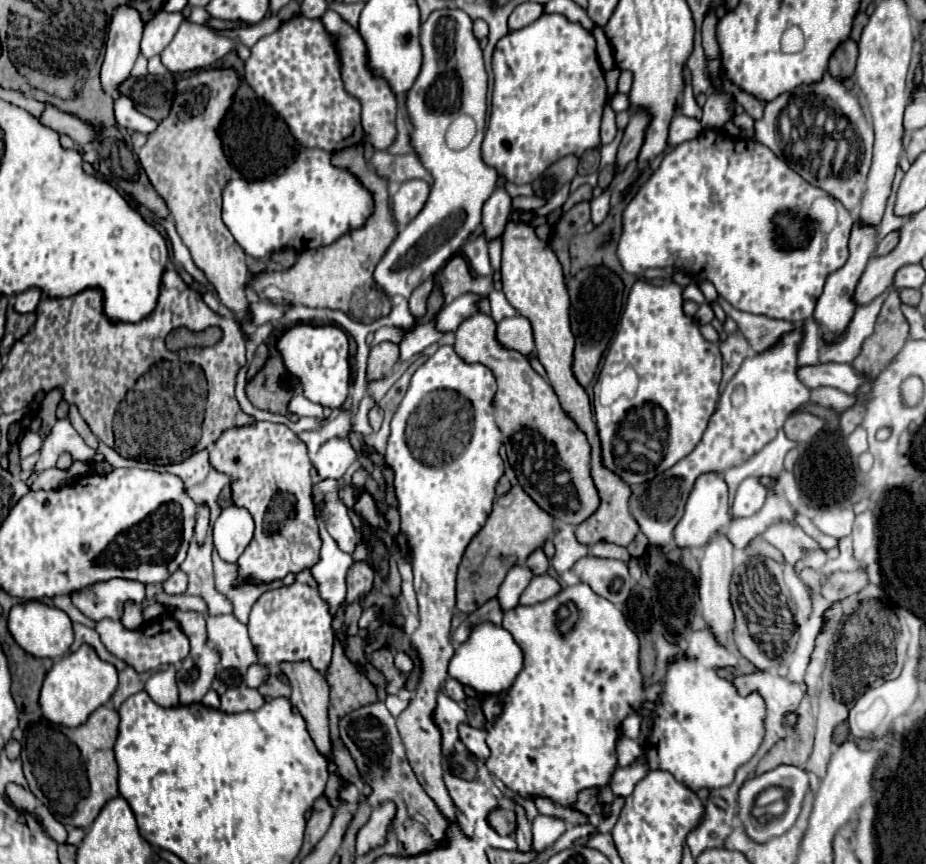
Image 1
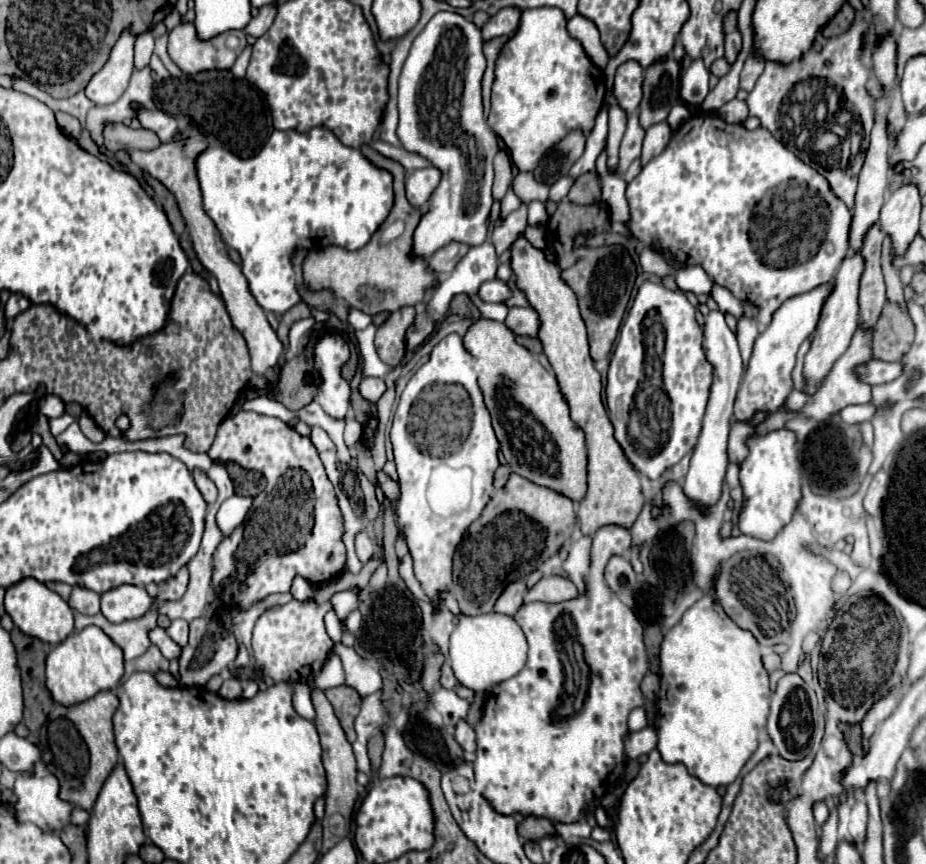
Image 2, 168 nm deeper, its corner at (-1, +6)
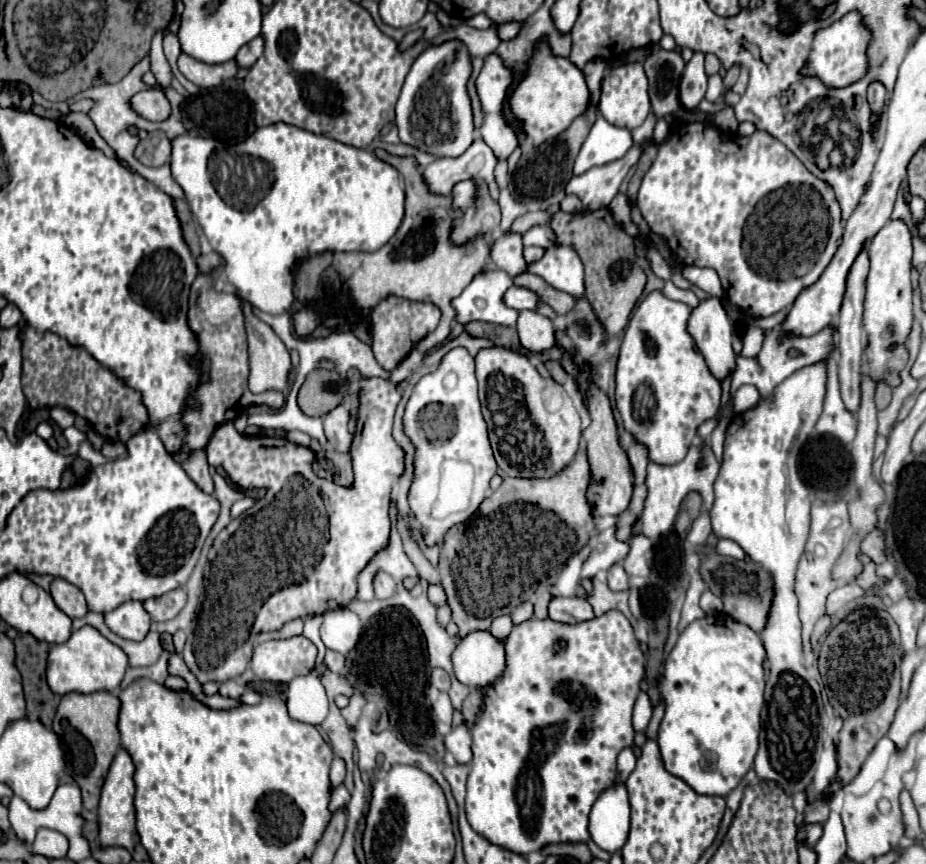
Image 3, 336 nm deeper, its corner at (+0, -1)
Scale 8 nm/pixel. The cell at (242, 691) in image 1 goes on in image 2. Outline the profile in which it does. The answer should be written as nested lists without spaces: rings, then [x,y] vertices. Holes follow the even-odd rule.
[[[229,678],[229,680],[223,682],[223,686],[219,690],[219,696],[225,698],[225,700],[239,700],[241,698],[241,692],[243,692],[241,682],[237,678]]]

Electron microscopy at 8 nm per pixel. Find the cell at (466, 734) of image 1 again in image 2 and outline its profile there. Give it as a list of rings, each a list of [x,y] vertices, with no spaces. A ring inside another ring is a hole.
[[[461,720],[461,722],[457,724],[455,738],[457,738],[457,742],[461,744],[461,748],[463,748],[467,754],[473,754],[473,752],[477,750],[477,736],[475,736],[473,728],[471,728],[465,720]]]

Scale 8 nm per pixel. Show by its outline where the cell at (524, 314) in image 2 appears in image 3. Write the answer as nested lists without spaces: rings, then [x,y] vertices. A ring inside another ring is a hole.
[[[520,311],[516,329],[520,335],[522,347],[526,347],[532,353],[540,353],[556,345],[554,323],[536,311]]]

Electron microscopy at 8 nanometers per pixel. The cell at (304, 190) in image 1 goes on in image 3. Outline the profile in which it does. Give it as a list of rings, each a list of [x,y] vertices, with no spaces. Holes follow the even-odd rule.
[[[272,123],[268,127],[260,127],[248,139],[234,143],[234,145],[220,143],[212,137],[184,134],[172,141],[170,165],[172,165],[172,177],[182,187],[184,197],[186,197],[194,217],[198,219],[208,243],[226,261],[228,283],[240,293],[240,297],[244,301],[248,301],[250,305],[258,307],[260,311],[266,311],[266,313],[272,313],[272,315],[290,311],[290,307],[294,303],[294,293],[292,293],[294,271],[296,271],[296,267],[300,265],[302,259],[312,257],[312,255],[320,255],[324,251],[376,251],[376,249],[384,247],[394,237],[394,233],[398,231],[402,217],[404,217],[404,187],[402,187],[402,181],[400,181],[400,173],[392,165],[376,159],[376,155],[370,153],[368,149],[348,147],[344,143],[336,143],[336,139],[316,135],[316,133],[304,131],[300,127],[292,127],[288,123]],[[262,171],[272,171],[272,187],[270,187],[270,191],[266,193],[264,199],[262,199]]]

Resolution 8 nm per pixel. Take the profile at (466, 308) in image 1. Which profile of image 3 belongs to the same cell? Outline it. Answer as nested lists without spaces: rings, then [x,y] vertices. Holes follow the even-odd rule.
[[[510,287],[504,295],[504,303],[508,307],[518,309],[518,311],[522,311],[522,309],[532,309],[534,311],[536,305],[540,303],[540,297],[526,287]]]

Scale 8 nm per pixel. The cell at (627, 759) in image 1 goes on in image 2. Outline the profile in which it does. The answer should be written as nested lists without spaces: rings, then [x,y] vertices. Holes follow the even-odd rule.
[[[647,726],[639,732],[629,732],[625,740],[625,756],[629,760],[637,760],[643,754],[649,754],[657,744],[657,734],[653,726]]]

